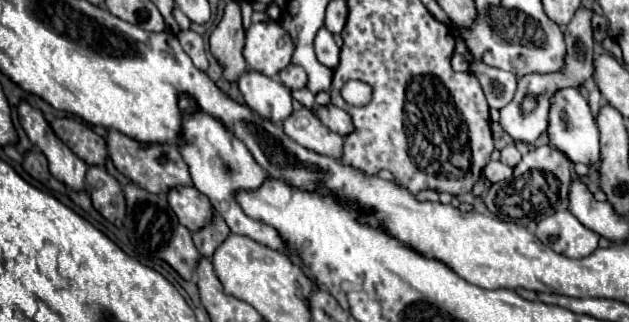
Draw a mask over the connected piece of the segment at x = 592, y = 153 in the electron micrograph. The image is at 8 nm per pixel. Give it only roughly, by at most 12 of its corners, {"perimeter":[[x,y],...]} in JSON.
{"perimeter":[[574,87],[556,91],[548,139],[572,163],[600,161],[598,127]]}

